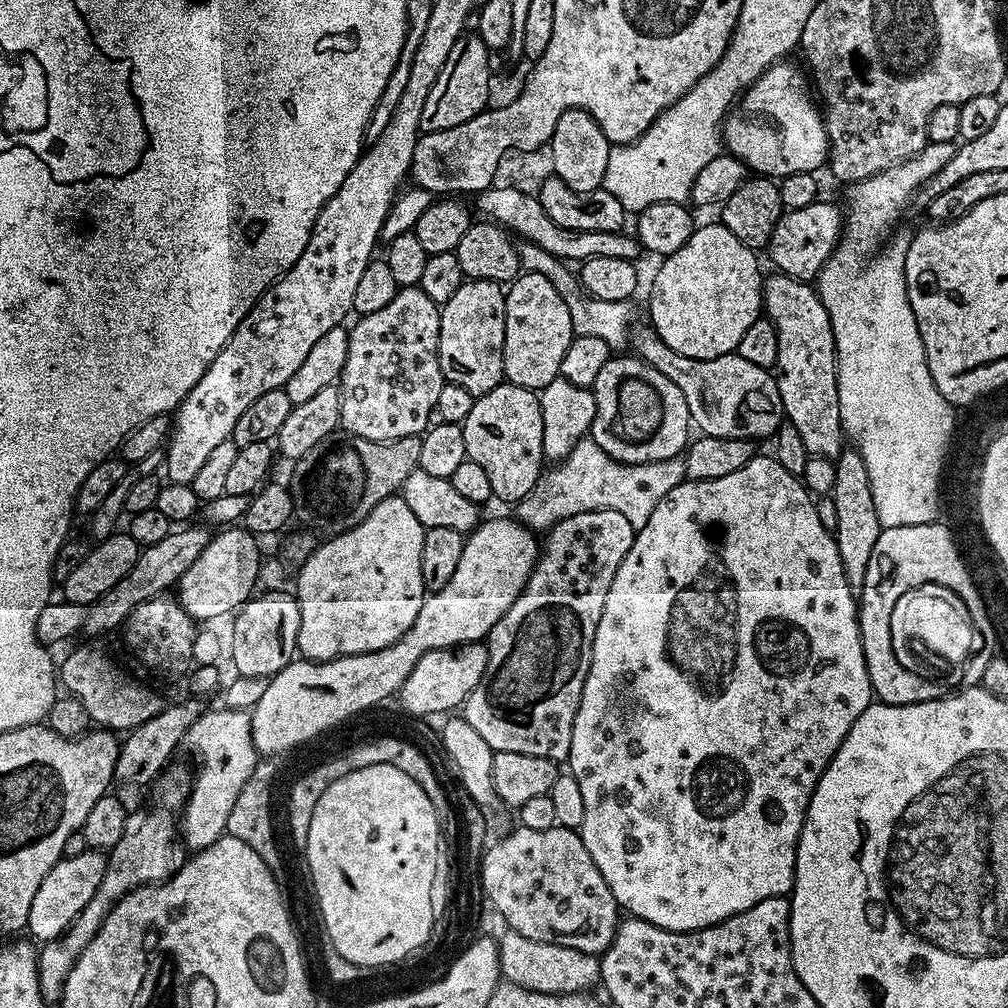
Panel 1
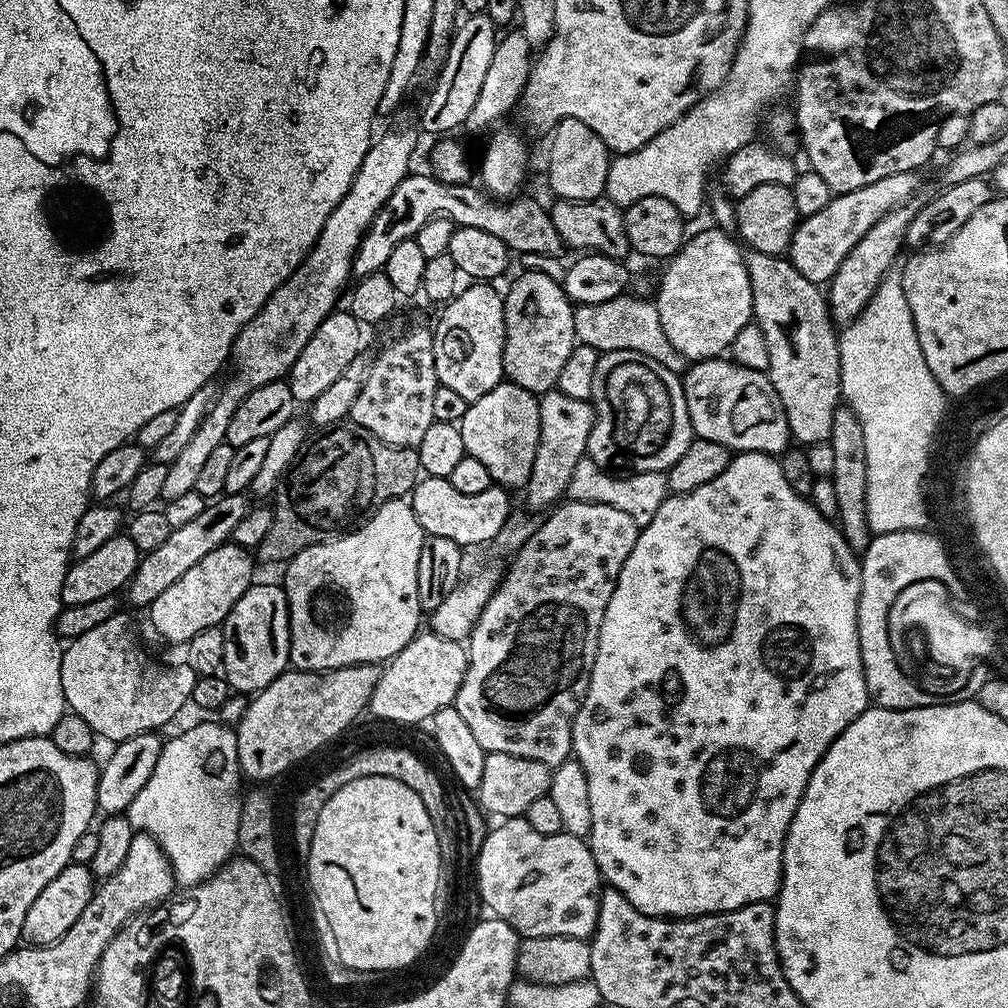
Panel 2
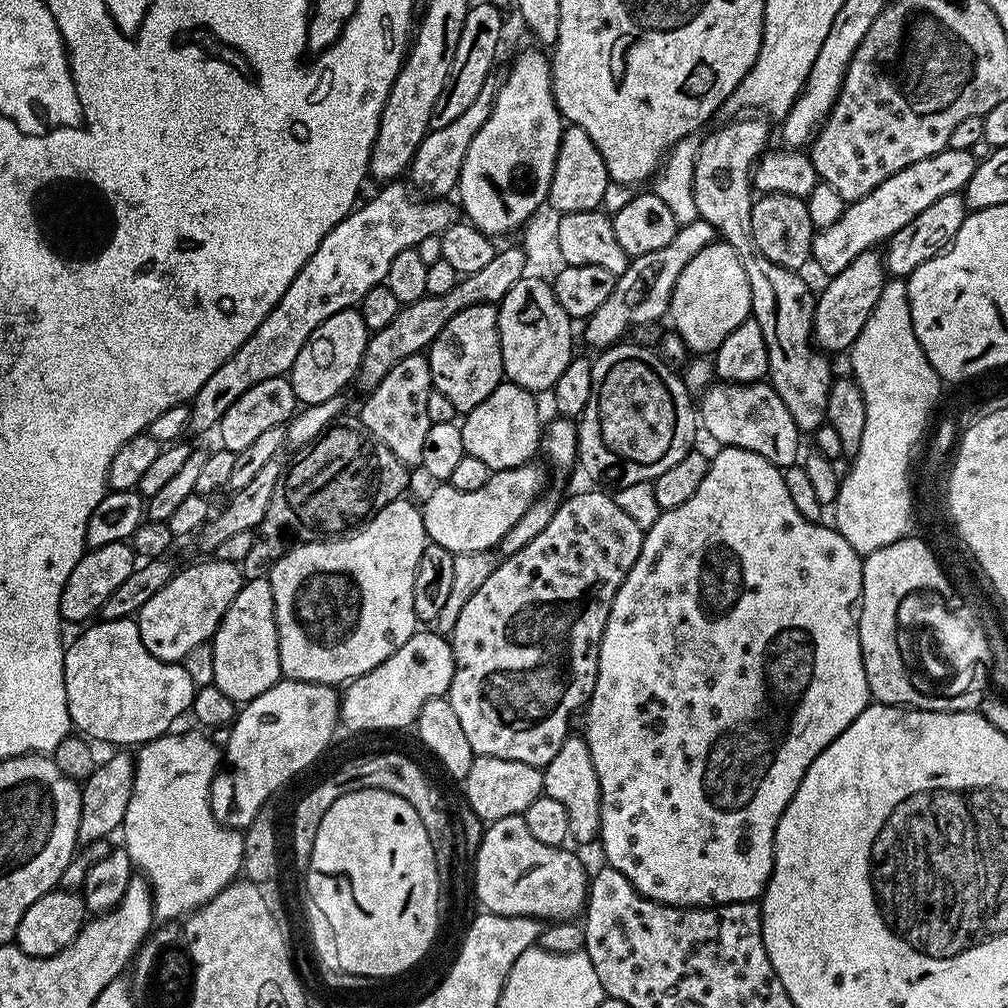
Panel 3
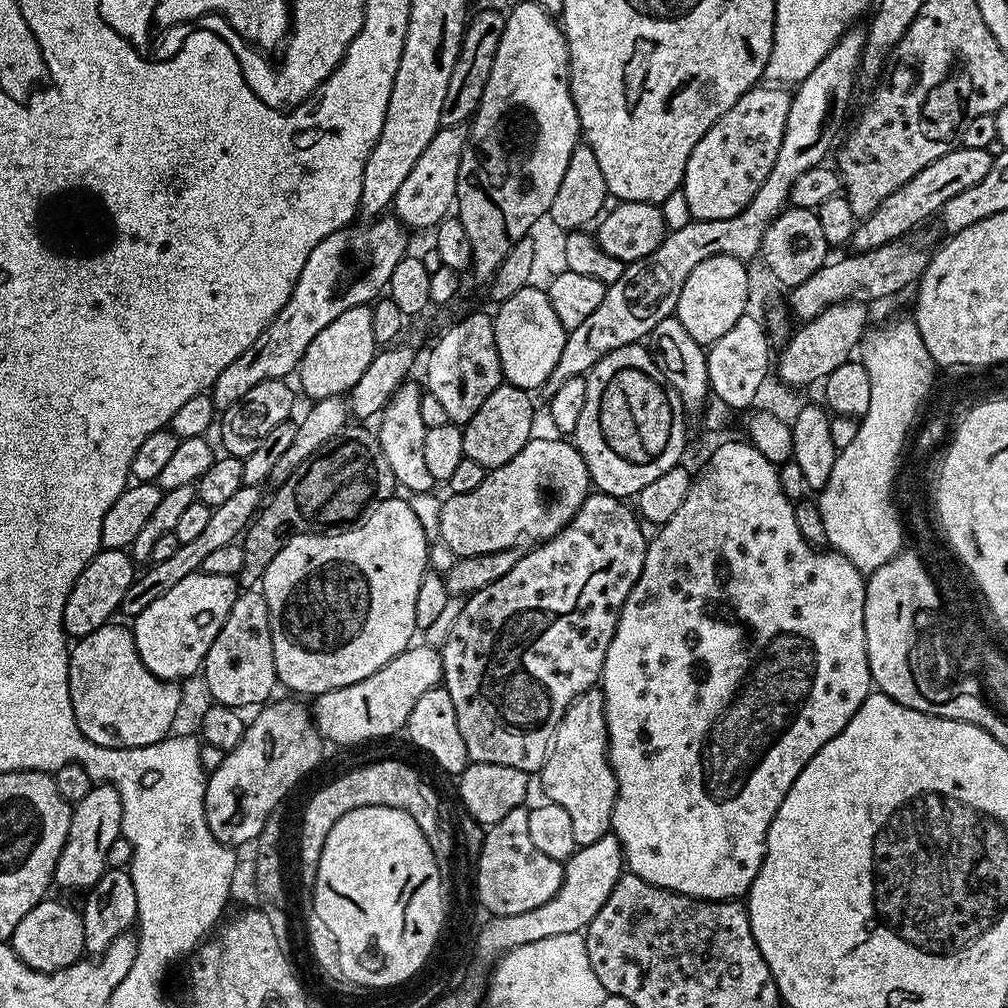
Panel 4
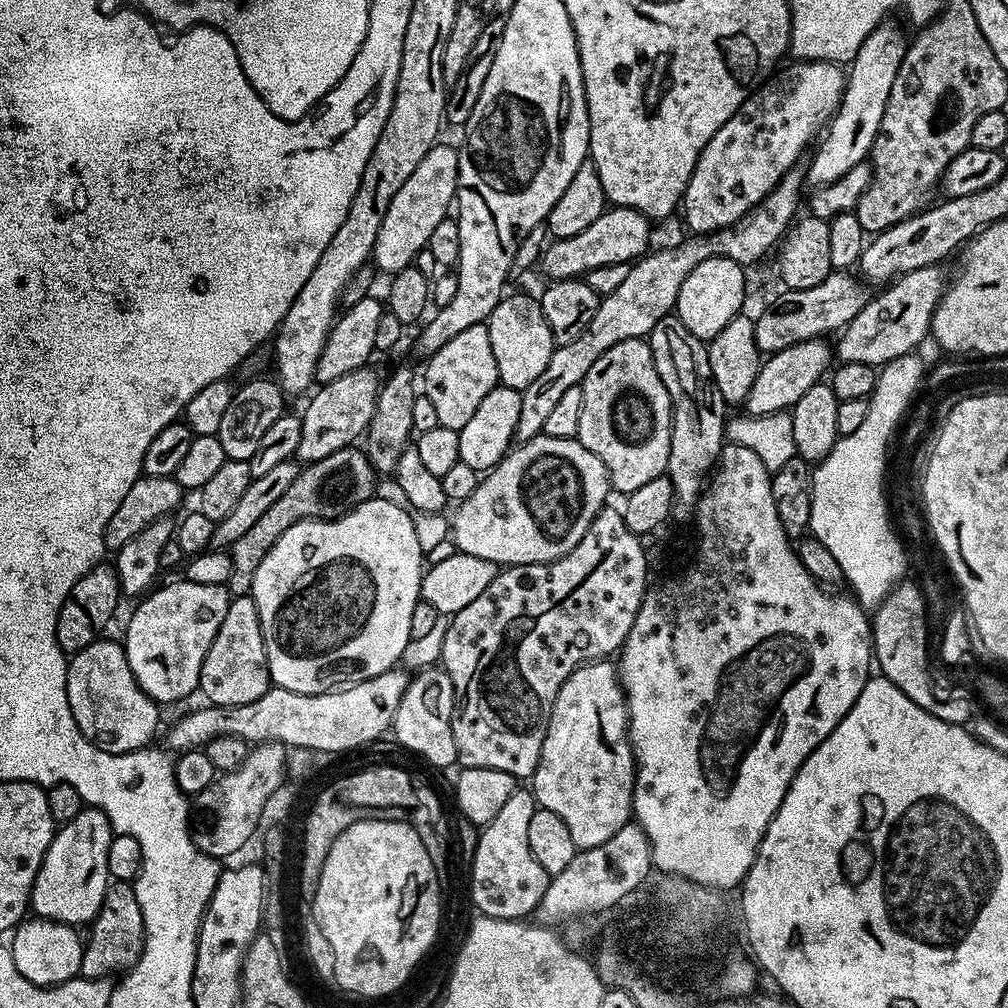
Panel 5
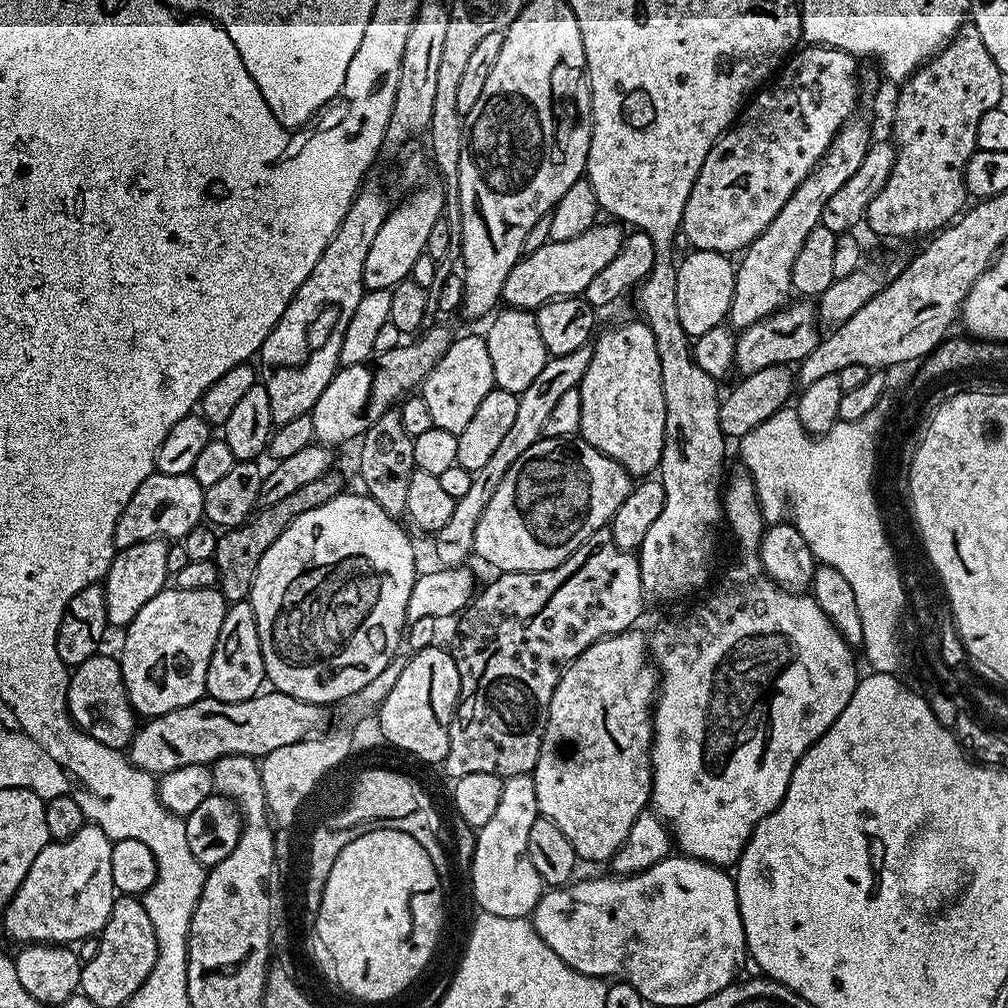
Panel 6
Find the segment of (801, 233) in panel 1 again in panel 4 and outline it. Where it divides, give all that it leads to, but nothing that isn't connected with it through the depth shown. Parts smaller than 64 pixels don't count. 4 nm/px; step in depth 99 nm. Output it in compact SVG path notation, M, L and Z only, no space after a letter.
M957 146L950 149L946 154L942 154L942 158L930 162L930 166L918 170L918 174L914 174L914 178L906 182L906 186L898 186L898 190L894 190L894 194L890 194L890 198L886 198L886 202L882 202L882 206L874 210L874 214L863 217L852 235L851 247L857 252L865 252L892 240L907 237L911 228L918 227L931 216L933 219L939 213L940 207L950 202L950 198L954 198L954 194L962 194L962 190L978 186L978 182L982 182L982 178L986 178L990 171L993 159L993 153L987 148L974 150Z

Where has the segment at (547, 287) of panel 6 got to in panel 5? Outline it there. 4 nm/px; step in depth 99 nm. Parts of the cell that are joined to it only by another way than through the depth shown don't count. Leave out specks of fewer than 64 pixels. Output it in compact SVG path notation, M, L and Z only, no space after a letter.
M609 207L582 234L574 234L565 240L553 239L545 247L538 268L549 281L583 277L598 266L627 264L640 259L649 251L653 225L647 216L633 208Z

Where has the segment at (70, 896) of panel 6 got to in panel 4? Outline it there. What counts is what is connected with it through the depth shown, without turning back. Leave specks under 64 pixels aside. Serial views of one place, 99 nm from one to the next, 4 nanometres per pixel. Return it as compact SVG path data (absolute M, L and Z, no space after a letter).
M97 783L82 798L82 802L74 805L70 818L70 830L66 838L66 846L62 846L62 854L58 854L58 866L54 877L55 887L69 888L76 892L87 890L102 878L108 863L110 846L115 840L121 839L122 833L122 802L118 790L113 784Z

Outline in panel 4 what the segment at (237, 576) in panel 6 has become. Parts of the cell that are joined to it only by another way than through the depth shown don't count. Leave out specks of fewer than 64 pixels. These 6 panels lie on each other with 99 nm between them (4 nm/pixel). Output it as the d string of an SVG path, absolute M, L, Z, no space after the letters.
M345 427L340 435L302 462L253 516L242 537L244 553L242 568L238 572L241 589L255 589L263 581L266 566L274 562L274 554L282 550L289 536L347 525L377 502L393 499L395 492L392 491L397 491L398 485L394 470L390 470L390 462L386 462L386 454L382 454L379 439L364 429L367 427L352 427Z

